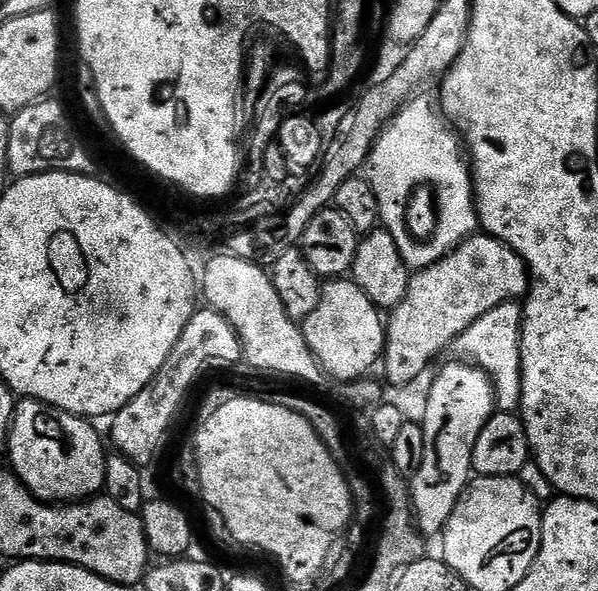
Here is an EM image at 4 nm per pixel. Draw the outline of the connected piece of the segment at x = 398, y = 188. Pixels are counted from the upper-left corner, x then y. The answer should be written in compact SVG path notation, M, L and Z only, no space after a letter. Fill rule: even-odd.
M425 106L415 107L413 114L409 108L402 109L369 149L367 163L367 177L375 192L380 225L395 240L405 265L414 271L435 264L479 230L473 176L463 153L462 139L434 114L429 114ZM419 188L431 188L437 203L437 227L428 240L413 238L407 228L409 197Z

